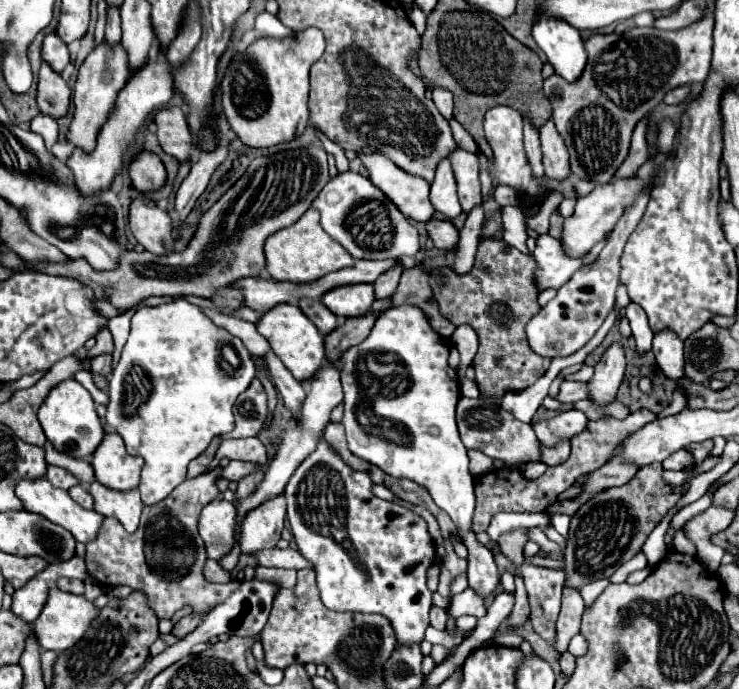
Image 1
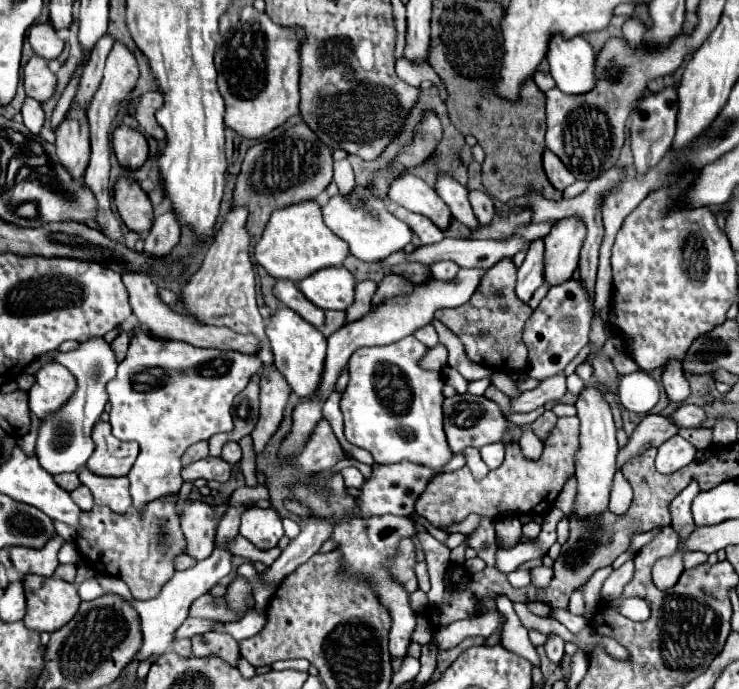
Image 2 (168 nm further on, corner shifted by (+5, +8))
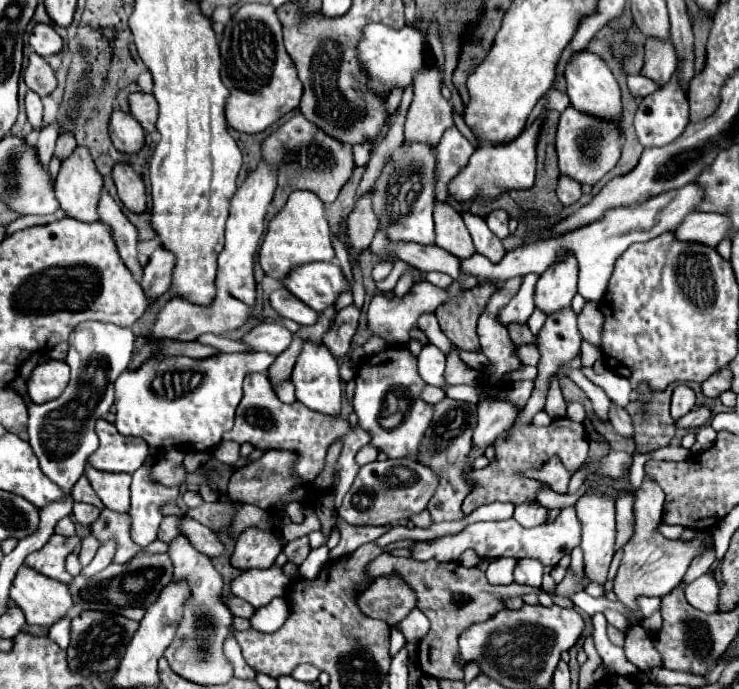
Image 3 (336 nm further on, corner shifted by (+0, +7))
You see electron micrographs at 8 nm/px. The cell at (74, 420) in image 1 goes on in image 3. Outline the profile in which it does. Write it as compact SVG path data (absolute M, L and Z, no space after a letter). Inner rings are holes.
M49 360L47 364L39 364L29 380L27 392L35 404L45 404L53 398L59 398L69 384L69 366L61 360Z

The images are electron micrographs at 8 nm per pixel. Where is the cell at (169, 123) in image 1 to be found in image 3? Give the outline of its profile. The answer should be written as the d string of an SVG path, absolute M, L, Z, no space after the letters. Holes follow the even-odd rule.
M129 94L129 106L131 114L135 114L135 120L141 124L145 132L155 132L157 122L157 102L153 94Z

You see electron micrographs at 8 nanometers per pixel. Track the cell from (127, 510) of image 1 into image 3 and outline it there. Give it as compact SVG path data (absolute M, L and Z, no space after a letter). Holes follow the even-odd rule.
M93 466L85 468L85 476L89 478L93 490L101 498L101 502L113 512L127 512L129 510L129 474L113 474L101 472Z

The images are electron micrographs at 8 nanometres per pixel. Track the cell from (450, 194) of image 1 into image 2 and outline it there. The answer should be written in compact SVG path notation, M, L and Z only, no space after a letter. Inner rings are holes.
M440 175L436 183L436 193L442 197L442 201L450 207L454 219L458 219L462 225L466 225L470 231L476 231L480 227L470 201L468 201L468 189L456 183L448 175Z

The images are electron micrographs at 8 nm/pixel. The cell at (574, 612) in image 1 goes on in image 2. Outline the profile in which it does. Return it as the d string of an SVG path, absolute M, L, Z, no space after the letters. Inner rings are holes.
M552 635L544 649L546 649L546 655L548 655L548 659L550 659L552 663L558 665L558 663L562 661L562 657L564 657L564 641L562 641L558 635Z

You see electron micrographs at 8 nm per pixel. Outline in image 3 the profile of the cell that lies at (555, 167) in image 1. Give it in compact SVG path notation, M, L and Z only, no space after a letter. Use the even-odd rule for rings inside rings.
M561 174L559 182L557 182L557 196L559 196L559 200L561 200L563 206L569 206L575 200L579 200L579 196L581 196L581 184L573 182L573 178L565 178L565 174Z

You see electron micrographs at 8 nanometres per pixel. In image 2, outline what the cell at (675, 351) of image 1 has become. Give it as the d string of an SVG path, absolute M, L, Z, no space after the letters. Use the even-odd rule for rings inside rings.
M666 365L662 373L662 385L672 403L684 403L690 395L690 385L682 373L682 365Z

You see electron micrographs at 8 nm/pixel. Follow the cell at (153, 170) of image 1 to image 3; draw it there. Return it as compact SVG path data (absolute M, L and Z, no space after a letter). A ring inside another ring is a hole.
M115 110L115 114L111 114L109 134L117 150L125 154L139 154L145 144L145 132L139 122L131 114L125 114L121 110Z

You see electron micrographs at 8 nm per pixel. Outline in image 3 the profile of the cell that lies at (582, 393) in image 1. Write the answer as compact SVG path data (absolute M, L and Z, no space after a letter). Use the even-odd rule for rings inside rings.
M481 400L477 412L477 430L473 432L473 444L485 446L493 442L501 432L511 428L517 416L517 406L505 400Z

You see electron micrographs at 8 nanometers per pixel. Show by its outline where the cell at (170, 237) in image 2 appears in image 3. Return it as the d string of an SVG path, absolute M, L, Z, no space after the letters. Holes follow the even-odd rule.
M159 244L149 258L149 262L145 266L145 278L141 280L141 286L143 286L145 294L149 294L151 300L155 300L157 296L161 296L163 292L169 290L173 266L175 266L173 254L169 250L165 250L165 246Z

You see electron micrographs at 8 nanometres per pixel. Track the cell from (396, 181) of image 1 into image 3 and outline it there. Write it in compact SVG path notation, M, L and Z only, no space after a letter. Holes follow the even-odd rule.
M435 200L433 208L433 218L435 218L435 244L457 258L469 258L475 254L469 230L463 224L461 214L447 202Z

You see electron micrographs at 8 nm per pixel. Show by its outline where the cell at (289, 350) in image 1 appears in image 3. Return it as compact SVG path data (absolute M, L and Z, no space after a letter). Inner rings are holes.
M305 340L301 354L295 362L291 382L295 386L295 396L301 404L315 412L323 412L329 416L337 416L341 410L341 378L339 378L339 366L333 354L329 354L327 346L323 342L311 342Z

